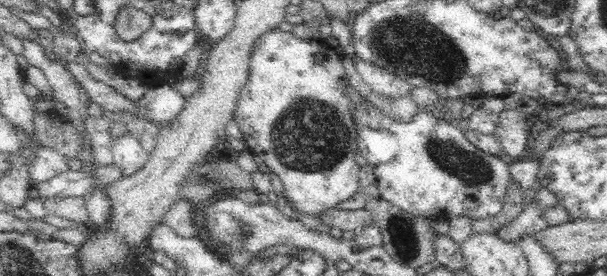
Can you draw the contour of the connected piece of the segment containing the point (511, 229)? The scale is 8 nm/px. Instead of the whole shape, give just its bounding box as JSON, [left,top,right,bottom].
[495,204,548,242]

